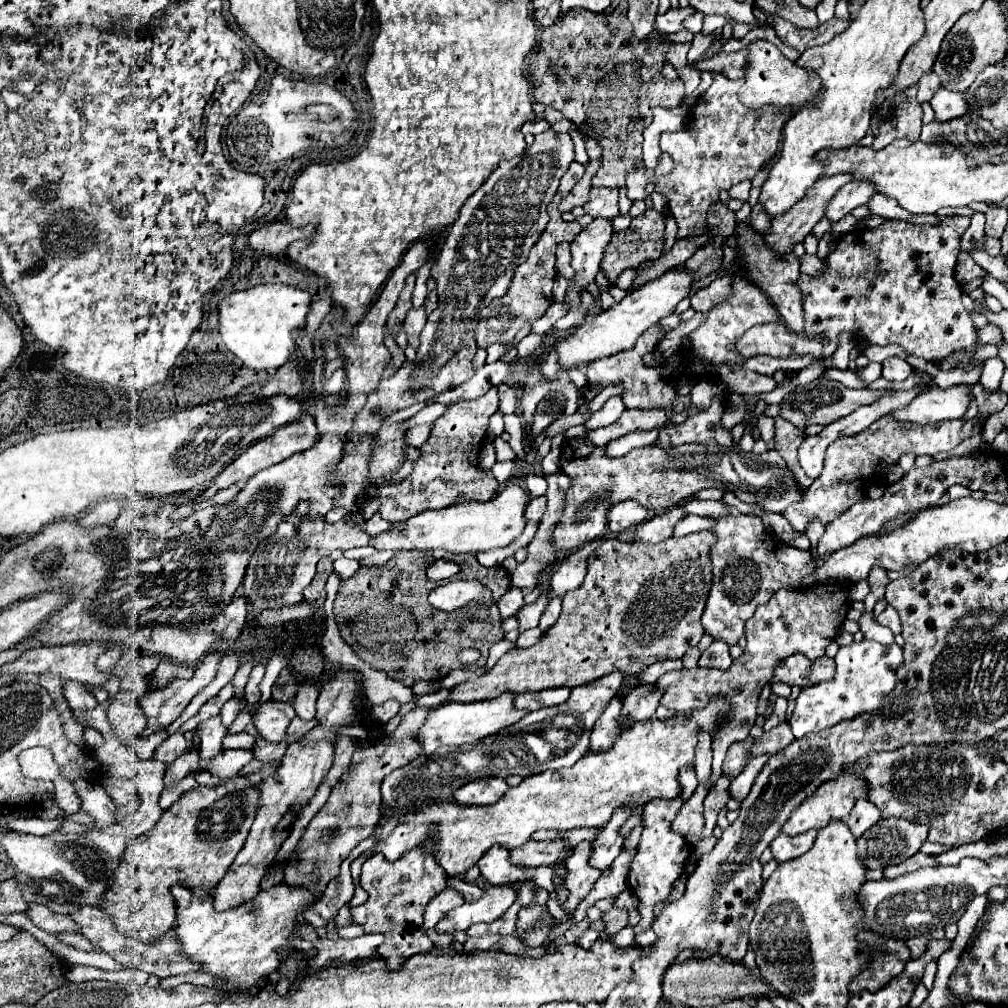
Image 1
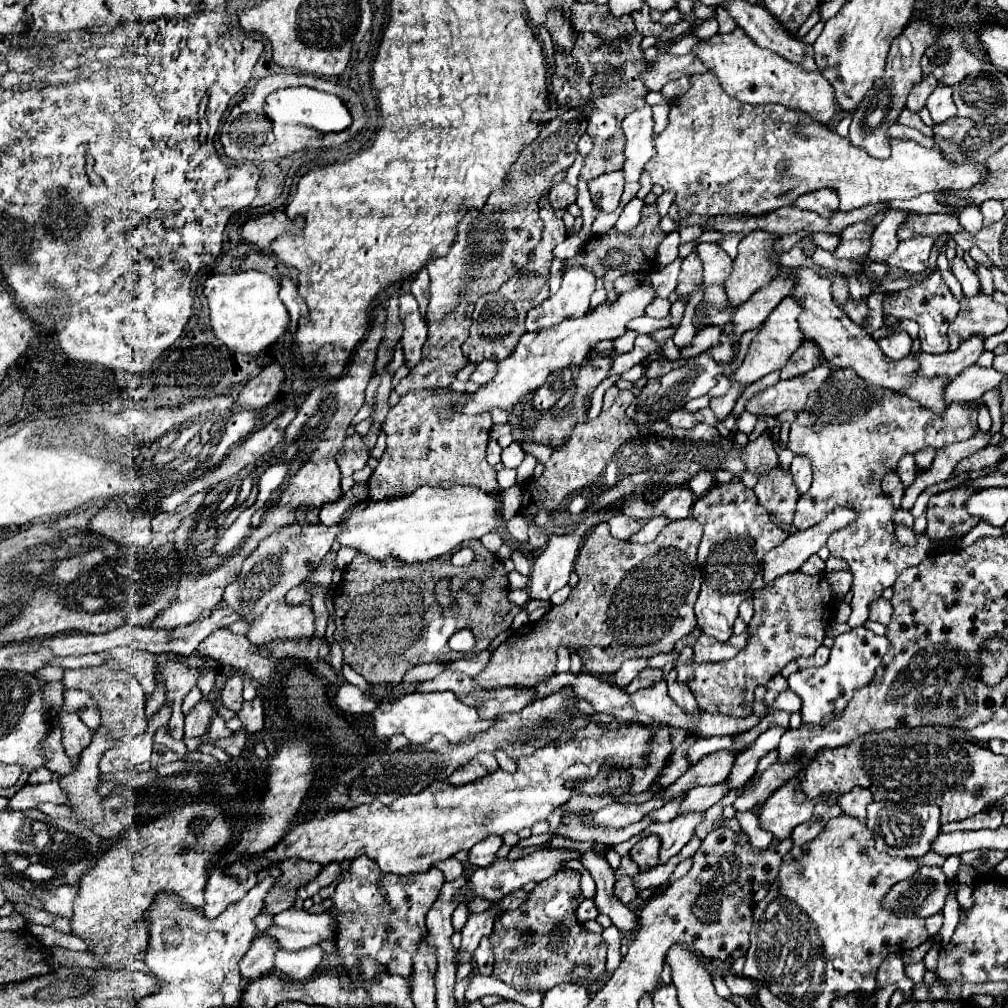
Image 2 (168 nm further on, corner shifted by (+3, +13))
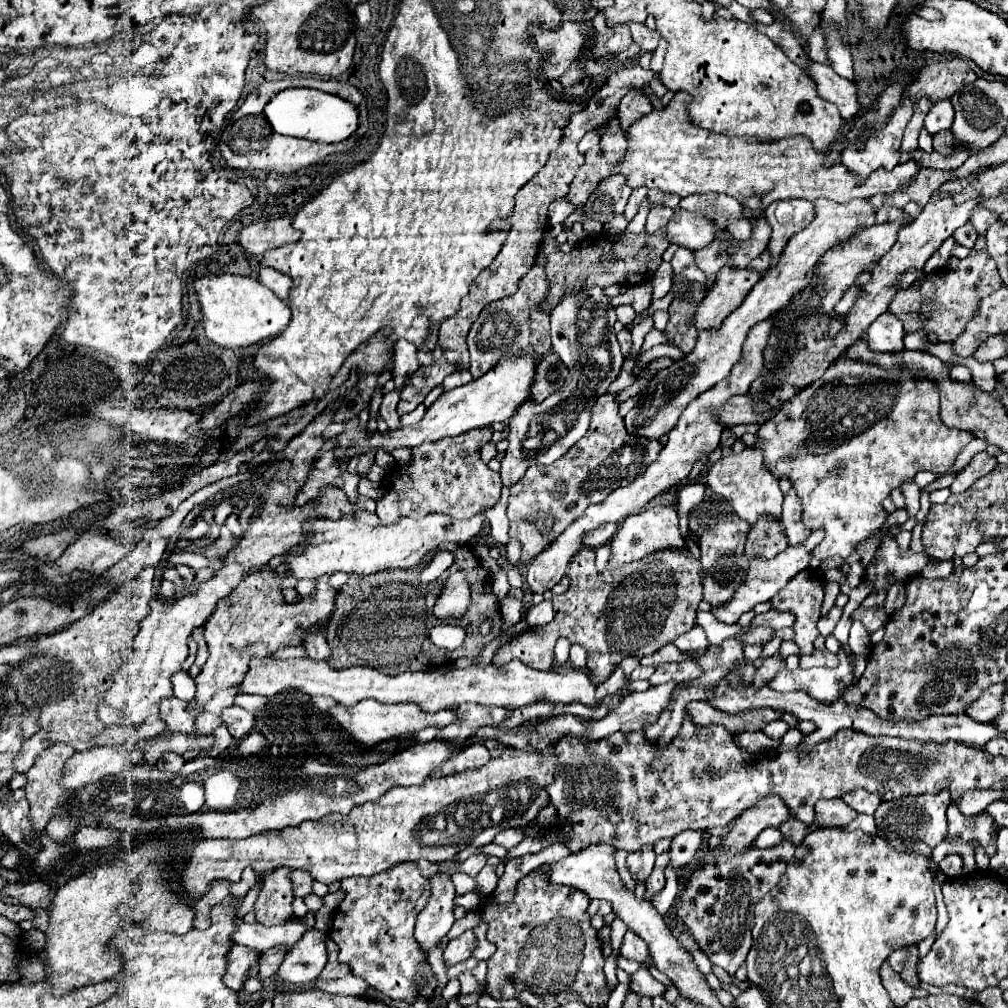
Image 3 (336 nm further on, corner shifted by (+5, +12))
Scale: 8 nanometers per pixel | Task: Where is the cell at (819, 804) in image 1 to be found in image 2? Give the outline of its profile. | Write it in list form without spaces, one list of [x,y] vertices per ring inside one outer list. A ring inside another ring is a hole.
[[[790,779],[786,785],[776,789],[766,803],[760,807],[758,821],[760,827],[770,831],[778,839],[786,839],[792,835],[792,829],[810,819],[814,805],[820,799],[828,799],[832,803],[838,801],[838,795],[820,795],[818,799],[810,801],[802,791],[796,791],[796,779]]]

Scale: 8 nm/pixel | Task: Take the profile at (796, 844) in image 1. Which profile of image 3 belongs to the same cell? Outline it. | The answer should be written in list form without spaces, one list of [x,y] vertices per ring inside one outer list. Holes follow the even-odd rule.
[[[842,798],[818,800],[816,818],[808,826],[808,832],[814,832],[818,828],[840,828],[840,826],[850,824],[854,818],[856,818],[856,812]]]

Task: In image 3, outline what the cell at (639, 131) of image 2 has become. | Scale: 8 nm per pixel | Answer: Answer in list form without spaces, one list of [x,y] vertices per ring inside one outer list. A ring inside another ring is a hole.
[[[628,92],[628,96],[624,96],[618,106],[618,118],[624,136],[628,136],[628,128],[648,112],[652,112],[650,98],[644,92]]]

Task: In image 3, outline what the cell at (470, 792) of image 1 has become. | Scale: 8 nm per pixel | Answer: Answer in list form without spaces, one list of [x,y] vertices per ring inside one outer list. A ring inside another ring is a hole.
[[[470,744],[460,754],[452,756],[448,762],[444,762],[442,768],[440,768],[440,774],[444,774],[444,776],[458,774],[458,772],[464,772],[466,768],[482,766],[488,760],[490,760],[490,752],[484,744]]]

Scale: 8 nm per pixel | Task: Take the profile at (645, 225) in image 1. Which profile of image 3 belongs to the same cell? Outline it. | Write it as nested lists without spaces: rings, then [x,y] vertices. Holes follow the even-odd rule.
[[[666,228],[656,230],[654,234],[650,232],[642,232],[642,234],[616,234],[616,236],[586,236],[582,242],[578,242],[572,252],[562,254],[556,248],[556,240],[548,240],[544,244],[544,252],[546,252],[546,276],[550,282],[550,292],[546,296],[546,300],[542,302],[542,310],[548,312],[550,308],[554,308],[554,304],[558,304],[558,300],[566,294],[566,292],[580,292],[592,286],[612,286],[612,284],[626,284],[626,286],[634,286],[634,284],[642,284],[648,282],[652,278],[652,274],[656,272],[656,268],[662,262],[662,254],[668,248],[668,238],[666,238]]]

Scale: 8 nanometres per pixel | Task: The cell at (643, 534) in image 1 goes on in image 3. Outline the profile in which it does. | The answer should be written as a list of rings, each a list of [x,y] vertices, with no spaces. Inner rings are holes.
[[[604,524],[602,528],[596,528],[594,532],[590,532],[590,536],[586,536],[584,540],[584,546],[590,546],[590,548],[598,548],[598,546],[604,546],[612,540],[612,536],[618,532],[618,524]]]

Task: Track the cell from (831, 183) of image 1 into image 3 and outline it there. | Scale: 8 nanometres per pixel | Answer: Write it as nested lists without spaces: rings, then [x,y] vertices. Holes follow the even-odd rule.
[[[726,264],[718,272],[716,284],[708,290],[704,302],[698,306],[694,326],[698,330],[704,328],[720,328],[724,318],[742,304],[752,286],[760,280],[760,272],[752,268],[734,268]]]

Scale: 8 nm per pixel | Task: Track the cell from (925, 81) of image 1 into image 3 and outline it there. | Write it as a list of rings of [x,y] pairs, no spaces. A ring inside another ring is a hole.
[[[922,96],[916,104],[916,110],[914,110],[914,116],[912,120],[908,122],[906,130],[904,130],[904,138],[902,138],[902,146],[900,146],[900,152],[912,152],[914,148],[918,148],[918,134],[922,130],[922,124],[924,124],[924,118],[926,118],[926,112],[930,108],[930,100],[926,96]]]

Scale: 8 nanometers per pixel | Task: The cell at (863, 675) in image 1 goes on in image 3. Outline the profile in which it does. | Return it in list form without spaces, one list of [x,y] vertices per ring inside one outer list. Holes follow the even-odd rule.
[[[842,646],[838,652],[838,666],[836,668],[808,668],[808,670],[782,670],[778,676],[768,684],[778,692],[792,692],[802,690],[814,696],[822,704],[832,704],[840,698],[842,688],[852,684],[854,680],[854,656],[846,654]]]

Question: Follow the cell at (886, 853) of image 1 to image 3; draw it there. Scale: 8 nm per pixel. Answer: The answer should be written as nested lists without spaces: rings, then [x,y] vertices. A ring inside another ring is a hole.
[[[928,794],[928,796],[914,796],[912,800],[890,800],[882,802],[874,814],[876,818],[876,832],[896,848],[896,850],[910,850],[916,844],[926,844],[930,848],[938,846],[946,834],[946,808],[950,806],[950,794]]]

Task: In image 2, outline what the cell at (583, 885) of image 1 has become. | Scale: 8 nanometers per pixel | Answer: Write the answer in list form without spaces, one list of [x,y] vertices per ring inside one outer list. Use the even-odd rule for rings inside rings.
[[[560,871],[552,879],[537,883],[530,897],[514,911],[504,911],[500,919],[494,923],[494,933],[490,935],[490,943],[496,955],[492,975],[502,983],[518,989],[518,991],[550,991],[558,983],[568,983],[568,971],[576,967],[576,963],[588,963],[592,971],[580,985],[592,985],[606,969],[606,943],[602,943],[602,935],[584,931],[582,923],[576,919],[576,909],[584,901],[581,887],[581,874],[578,871]],[[528,937],[528,943],[524,939]],[[558,971],[558,977],[552,975]]]

